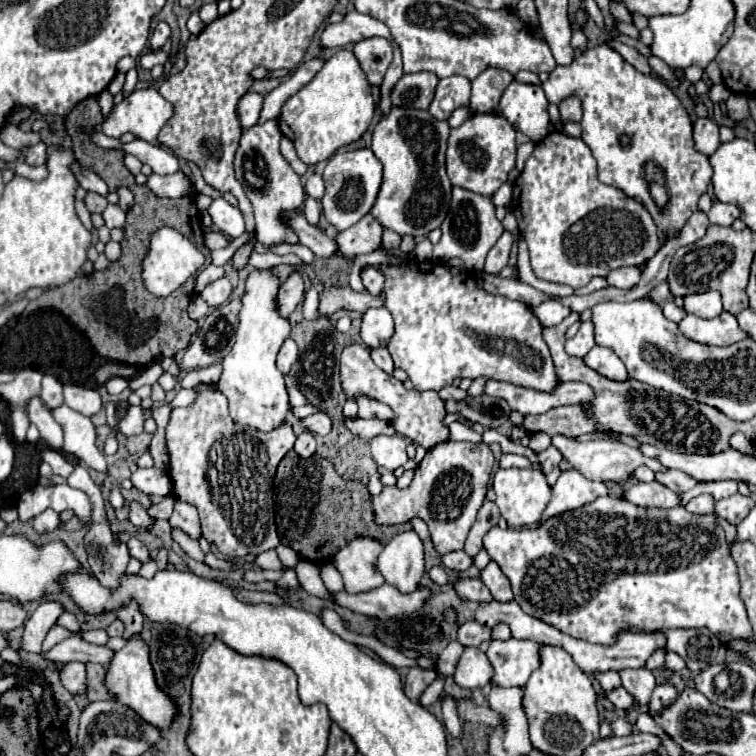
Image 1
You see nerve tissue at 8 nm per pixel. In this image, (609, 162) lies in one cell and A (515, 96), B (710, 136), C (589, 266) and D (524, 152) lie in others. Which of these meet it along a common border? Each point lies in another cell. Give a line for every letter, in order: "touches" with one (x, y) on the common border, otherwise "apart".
A: touches (545, 94)
B: touches (692, 142)
C: touches (621, 190)
D: apart

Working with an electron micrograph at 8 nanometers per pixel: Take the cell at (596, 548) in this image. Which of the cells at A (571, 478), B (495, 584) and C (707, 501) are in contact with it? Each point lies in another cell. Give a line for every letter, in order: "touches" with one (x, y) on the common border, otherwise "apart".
A: touches (575, 508)
B: touches (505, 576)
C: touches (696, 512)

